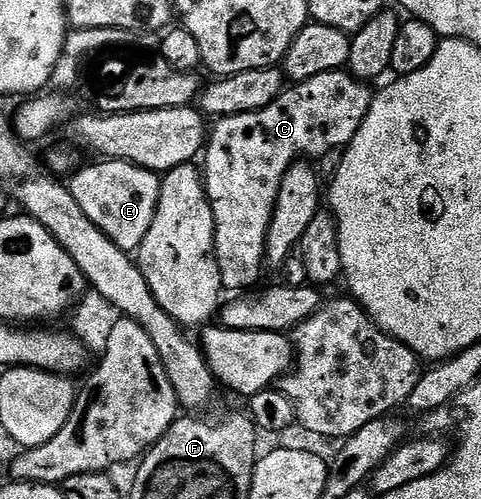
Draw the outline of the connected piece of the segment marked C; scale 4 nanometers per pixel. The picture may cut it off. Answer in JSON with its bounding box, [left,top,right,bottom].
[200,69,372,293]

